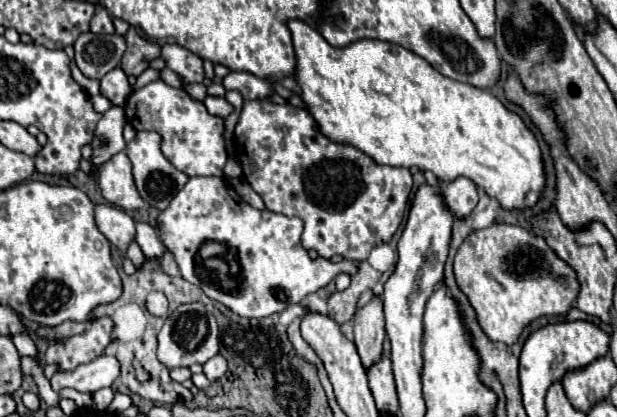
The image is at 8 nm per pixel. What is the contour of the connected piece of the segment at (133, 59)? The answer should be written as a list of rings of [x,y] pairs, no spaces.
[[[132,26],[124,38],[126,38],[128,48],[124,52],[120,66],[128,76],[140,76],[150,66],[150,60],[160,56],[160,46],[152,40],[142,38]]]

